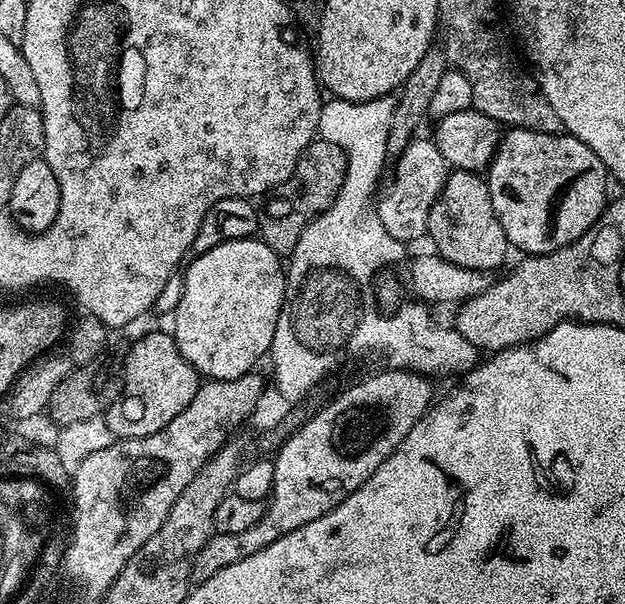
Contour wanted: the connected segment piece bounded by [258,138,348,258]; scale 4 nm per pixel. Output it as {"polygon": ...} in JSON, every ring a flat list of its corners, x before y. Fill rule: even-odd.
{"polygon":[[319,138,313,140,301,154,290,178,279,184,263,201,264,208,262,204,258,212,259,239,263,240,266,246,270,246,270,250,274,250,277,256,291,257,294,246,298,246,298,238,302,238,302,230,306,230,306,226,315,216,325,212,335,202,344,181,347,165,346,154,338,146]]}

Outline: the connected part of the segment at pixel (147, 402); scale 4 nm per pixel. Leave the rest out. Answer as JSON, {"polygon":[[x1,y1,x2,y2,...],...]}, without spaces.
{"polygon":[[167,331,148,332,141,340,136,340,128,348,128,357,122,360,122,391,109,406,106,419,113,437,136,440,162,430,194,398,202,383,200,373,182,358,176,340]]}

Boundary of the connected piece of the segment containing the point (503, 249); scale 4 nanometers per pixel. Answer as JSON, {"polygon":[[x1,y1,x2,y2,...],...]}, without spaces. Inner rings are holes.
{"polygon":[[453,169,449,173,439,198,430,210,426,236,436,243,435,251,442,259,467,270,494,272,510,253,505,230,490,199,487,179,469,170]]}

